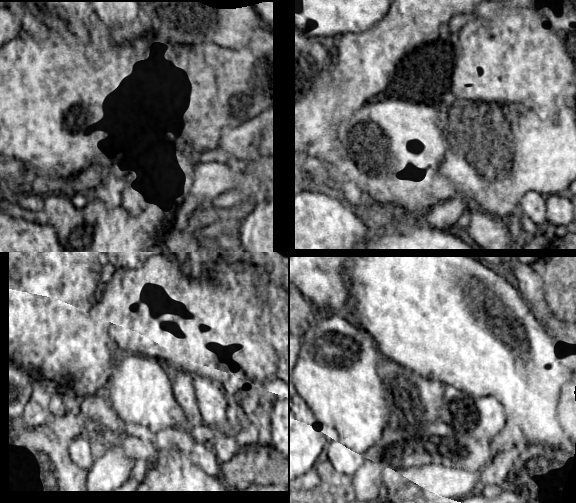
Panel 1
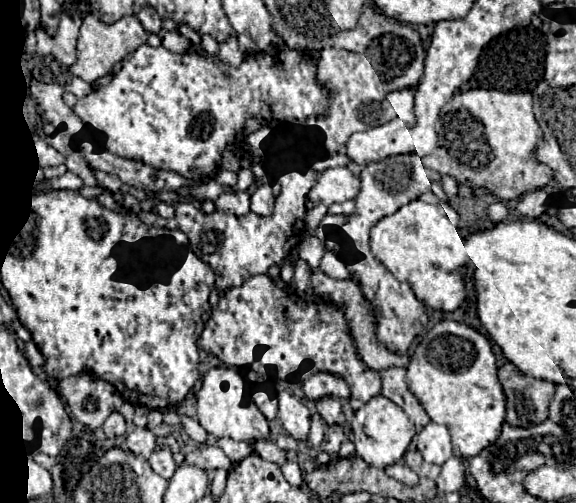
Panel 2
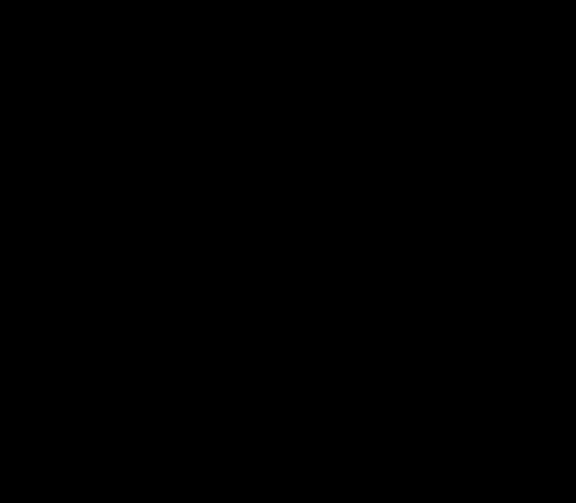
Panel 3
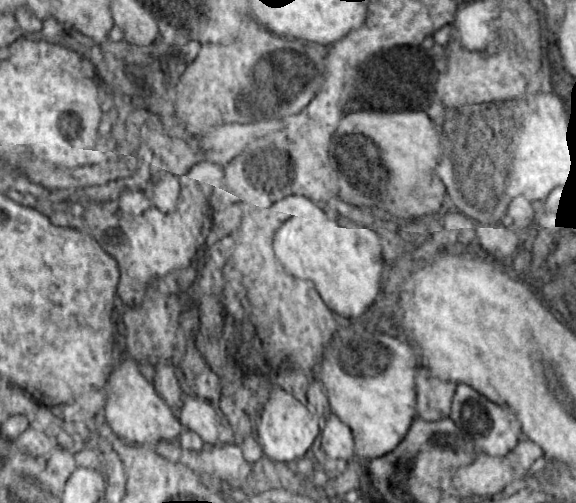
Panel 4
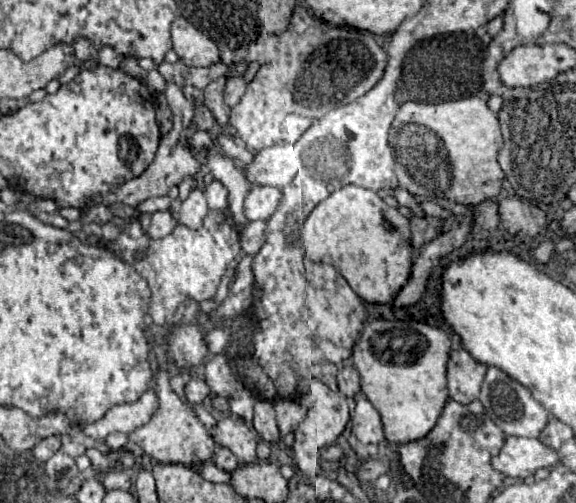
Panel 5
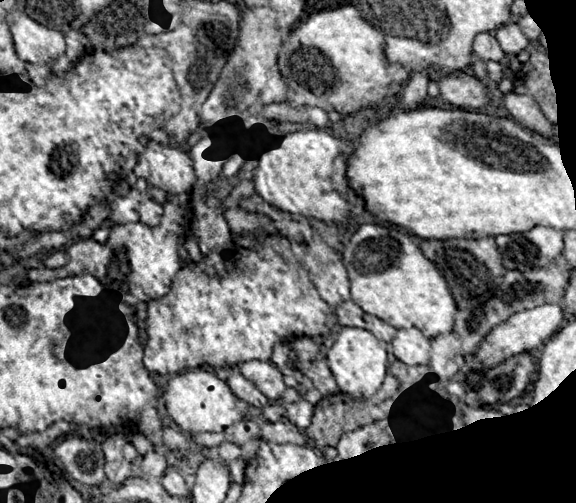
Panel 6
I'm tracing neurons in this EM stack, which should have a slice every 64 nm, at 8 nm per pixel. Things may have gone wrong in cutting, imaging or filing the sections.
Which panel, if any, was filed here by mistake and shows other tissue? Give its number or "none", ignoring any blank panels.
none

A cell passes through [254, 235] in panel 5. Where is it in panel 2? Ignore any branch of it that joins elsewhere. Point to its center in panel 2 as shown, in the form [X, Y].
[347, 208]

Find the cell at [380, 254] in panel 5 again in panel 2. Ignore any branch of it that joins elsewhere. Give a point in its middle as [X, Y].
[420, 246]

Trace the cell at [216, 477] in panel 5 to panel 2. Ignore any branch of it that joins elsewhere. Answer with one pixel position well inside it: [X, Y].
[236, 451]

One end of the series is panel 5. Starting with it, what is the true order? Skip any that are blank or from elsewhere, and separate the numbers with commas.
5, 4, 2, 1, 6

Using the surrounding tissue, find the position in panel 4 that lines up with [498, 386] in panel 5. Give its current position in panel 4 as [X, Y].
[467, 402]

